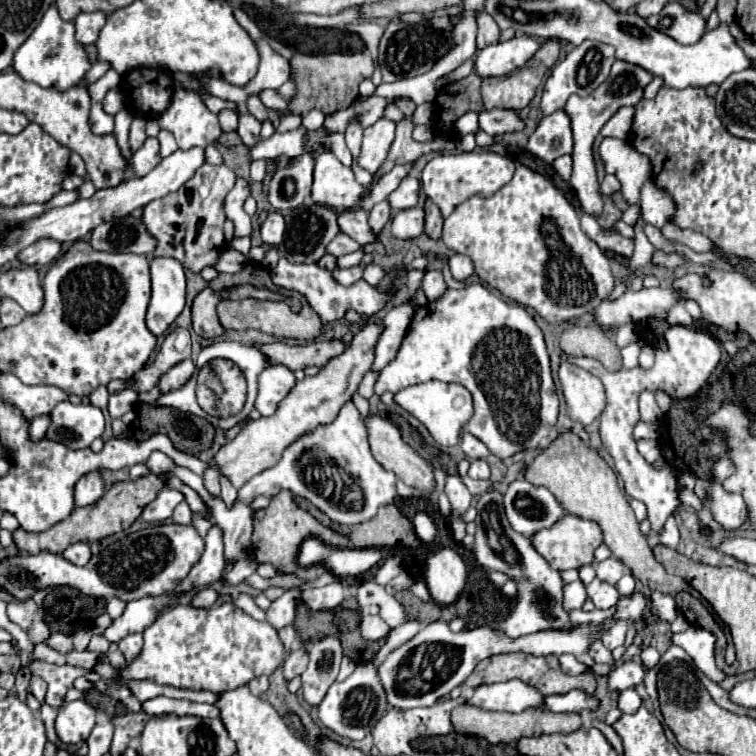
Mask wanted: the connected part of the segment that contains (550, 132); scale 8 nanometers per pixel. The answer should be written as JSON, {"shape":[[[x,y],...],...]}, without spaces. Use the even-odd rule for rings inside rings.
{"shape":[[[564,109],[540,119],[528,139],[528,151],[546,163],[572,153],[572,123]]]}

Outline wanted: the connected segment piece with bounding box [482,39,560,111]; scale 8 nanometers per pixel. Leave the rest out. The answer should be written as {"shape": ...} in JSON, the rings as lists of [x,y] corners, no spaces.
{"shape":[[[556,39],[546,41],[538,53],[532,57],[530,65],[518,69],[506,77],[488,77],[482,81],[482,99],[486,109],[524,109],[534,97],[536,87],[540,85],[546,71],[558,61],[560,43]]]}

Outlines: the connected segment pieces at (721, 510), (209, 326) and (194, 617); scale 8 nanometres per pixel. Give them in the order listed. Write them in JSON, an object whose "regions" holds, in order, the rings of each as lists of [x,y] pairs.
{"regions":[[[[712,481],[710,485],[710,497],[714,519],[728,531],[736,531],[744,525],[748,517],[748,507],[744,507],[744,499],[736,493],[724,493],[722,487]]],[[[210,287],[198,293],[192,303],[192,325],[194,325],[194,331],[204,339],[216,339],[224,333],[216,315],[218,303],[220,303],[220,297]]],[[[180,603],[164,611],[164,615],[144,631],[142,653],[132,665],[124,667],[124,677],[224,693],[246,685],[254,677],[272,675],[284,663],[286,653],[284,643],[270,623],[252,619],[234,603],[212,605],[208,609]]]]}

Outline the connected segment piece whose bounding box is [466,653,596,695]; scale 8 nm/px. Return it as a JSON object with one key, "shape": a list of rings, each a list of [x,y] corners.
{"shape":[[[504,653],[504,655],[494,655],[488,657],[484,661],[480,661],[476,665],[476,669],[472,671],[472,675],[466,679],[468,687],[480,687],[480,685],[490,685],[490,683],[500,683],[500,681],[508,681],[508,679],[520,679],[524,683],[534,685],[542,695],[562,695],[568,693],[570,689],[582,689],[588,695],[594,693],[596,689],[596,681],[594,681],[594,673],[586,671],[582,675],[566,675],[560,669],[558,657],[556,655],[548,655],[548,657],[532,657],[532,655],[524,655],[524,653]]]}

